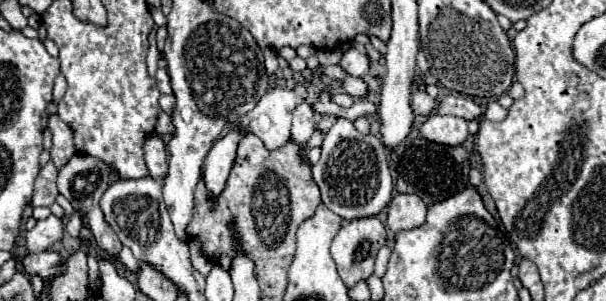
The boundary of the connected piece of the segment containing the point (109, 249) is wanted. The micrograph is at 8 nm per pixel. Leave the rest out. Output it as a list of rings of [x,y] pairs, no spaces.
[[[75,153],[61,169],[59,169],[59,175],[57,175],[57,189],[59,193],[69,199],[69,203],[73,205],[75,211],[83,211],[85,213],[85,219],[87,219],[87,225],[91,229],[91,235],[95,239],[95,243],[107,253],[107,255],[117,255],[121,251],[121,241],[117,237],[117,233],[107,225],[107,221],[103,219],[103,211],[99,207],[99,201],[103,197],[103,193],[107,191],[107,187],[111,185],[111,167],[97,159],[97,157],[91,157],[91,155],[85,155],[85,153]]]

